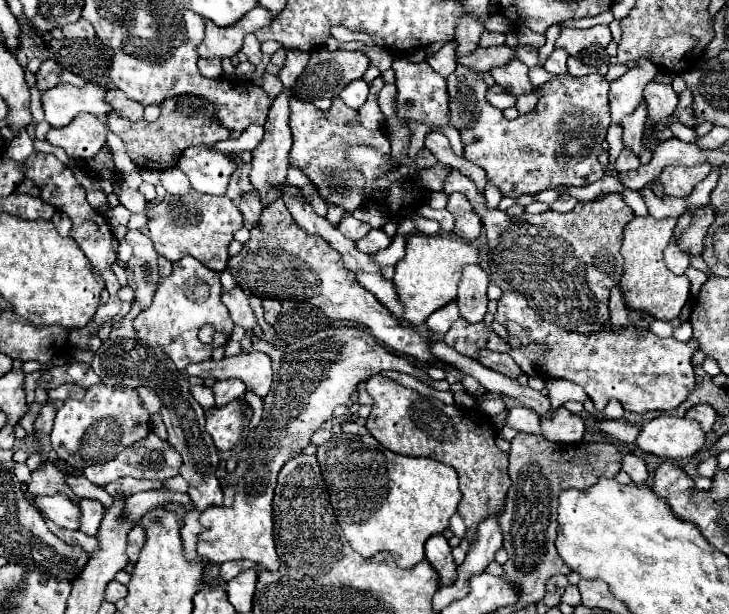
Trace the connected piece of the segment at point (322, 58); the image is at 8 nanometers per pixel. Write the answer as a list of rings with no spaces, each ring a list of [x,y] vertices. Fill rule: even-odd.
[[[320,49],[310,53],[310,61],[304,69],[304,73],[298,77],[296,85],[294,85],[294,97],[302,99],[302,101],[316,101],[322,97],[328,99],[336,99],[338,93],[354,79],[362,79],[362,75],[368,69],[368,57],[360,51],[328,51],[328,49]]]

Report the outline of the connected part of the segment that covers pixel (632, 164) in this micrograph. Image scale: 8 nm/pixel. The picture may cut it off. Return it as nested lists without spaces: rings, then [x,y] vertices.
[[[622,149],[622,153],[616,159],[616,169],[620,173],[628,173],[630,169],[638,169],[640,167],[640,159],[636,155],[632,155],[632,151]]]

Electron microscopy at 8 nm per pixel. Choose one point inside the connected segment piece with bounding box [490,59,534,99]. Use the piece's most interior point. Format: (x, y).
(513, 77)

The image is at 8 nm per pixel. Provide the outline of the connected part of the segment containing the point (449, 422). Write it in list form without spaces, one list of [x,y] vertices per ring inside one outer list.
[[[372,375],[366,381],[366,391],[374,399],[372,413],[366,423],[366,429],[374,439],[394,453],[410,457],[432,457],[456,469],[462,491],[458,513],[468,527],[466,539],[472,541],[478,523],[492,511],[502,511],[506,491],[510,487],[508,453],[496,447],[494,425],[476,415],[466,415],[456,405],[444,405],[430,397],[422,397],[420,393],[406,389],[384,375]]]

